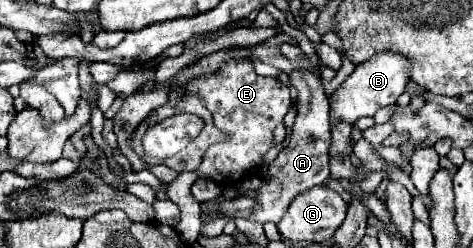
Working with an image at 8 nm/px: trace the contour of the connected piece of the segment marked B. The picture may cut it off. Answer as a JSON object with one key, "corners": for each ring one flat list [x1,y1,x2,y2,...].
{"corners":[[379,52,371,60,359,64,353,70,353,74,329,96,331,122,343,120,347,124,355,124,359,118,373,116,379,108,395,104,397,98,403,94,405,84,409,82,409,68,411,68,411,60,395,52]]}

